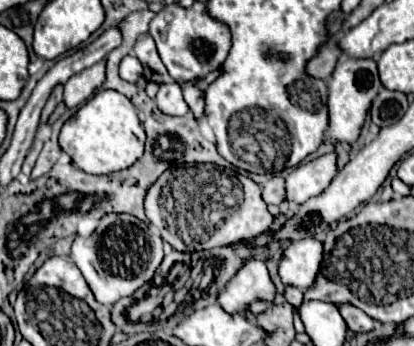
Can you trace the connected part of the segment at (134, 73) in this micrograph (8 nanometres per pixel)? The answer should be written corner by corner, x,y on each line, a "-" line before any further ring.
124,56
120,62
120,78
126,82
138,82
142,76
142,64
138,62
136,56

